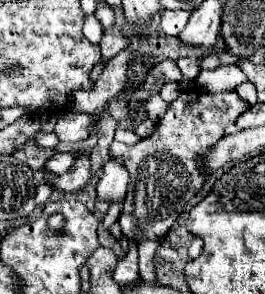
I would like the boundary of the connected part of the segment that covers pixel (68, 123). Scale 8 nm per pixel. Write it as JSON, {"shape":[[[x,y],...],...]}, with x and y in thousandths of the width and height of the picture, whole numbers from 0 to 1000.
{"shape":[[[253,378],[253,391],[238,391],[215,412],[208,452],[223,480],[313,480],[336,466],[336,418],[343,418],[343,391]]]}

